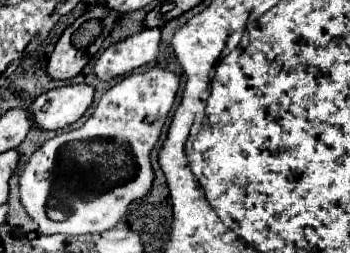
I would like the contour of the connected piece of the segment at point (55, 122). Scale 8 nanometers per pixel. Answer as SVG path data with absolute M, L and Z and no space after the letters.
M89 84L53 88L33 100L27 114L39 130L61 130L87 112L93 102L93 92L95 88Z

